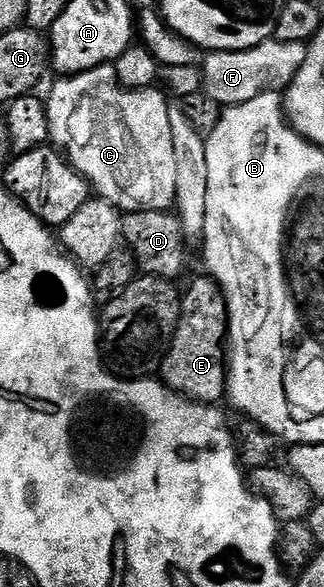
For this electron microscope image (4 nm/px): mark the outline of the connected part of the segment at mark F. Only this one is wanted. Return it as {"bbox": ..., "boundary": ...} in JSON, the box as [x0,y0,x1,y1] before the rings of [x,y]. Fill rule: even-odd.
{"bbox":[200,37,306,108],"boundary":[[[271,37],[252,49],[209,52],[200,63],[201,86],[215,101],[222,104],[223,108],[252,101],[252,97],[260,97],[260,93],[285,92],[296,73],[300,73],[300,65],[304,65],[306,49],[305,43],[280,41]]]}

